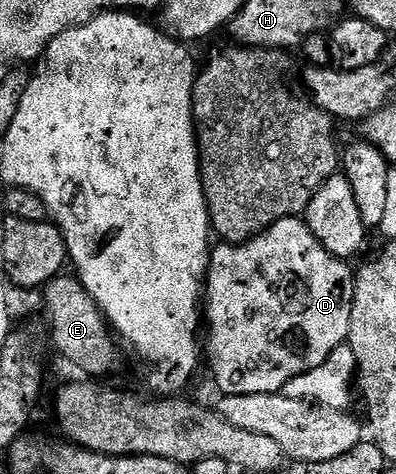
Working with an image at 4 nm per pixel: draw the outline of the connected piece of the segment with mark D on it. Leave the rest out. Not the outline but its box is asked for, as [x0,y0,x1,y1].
[203,217,355,396]

